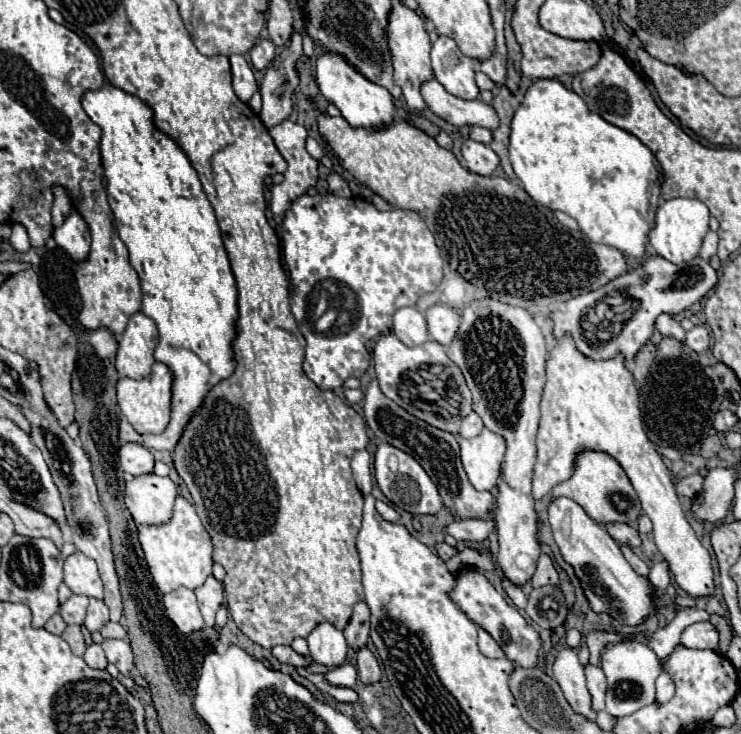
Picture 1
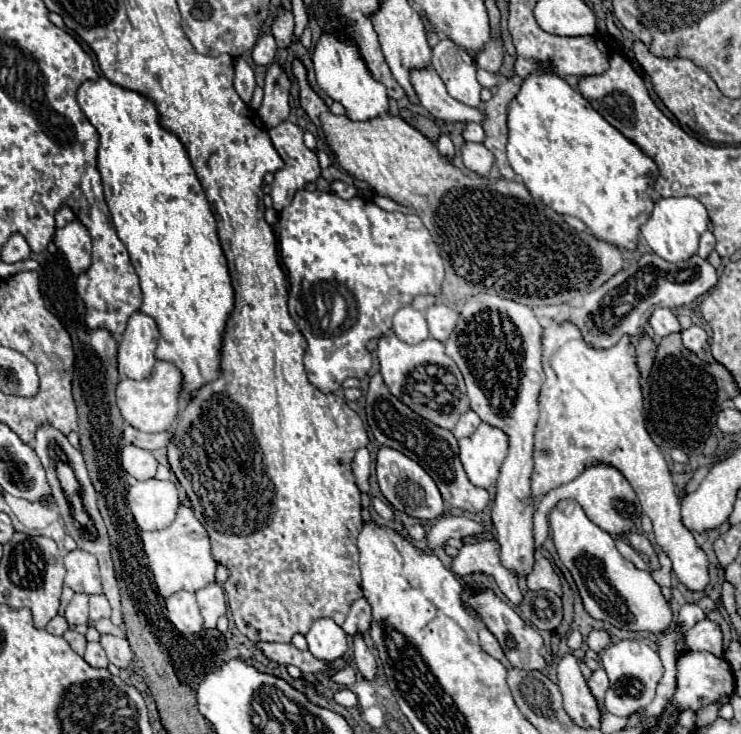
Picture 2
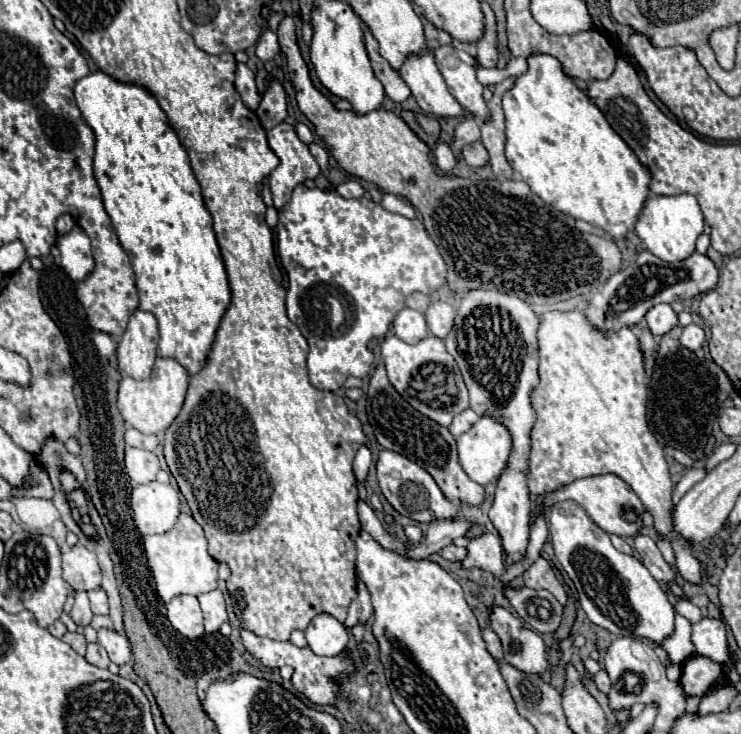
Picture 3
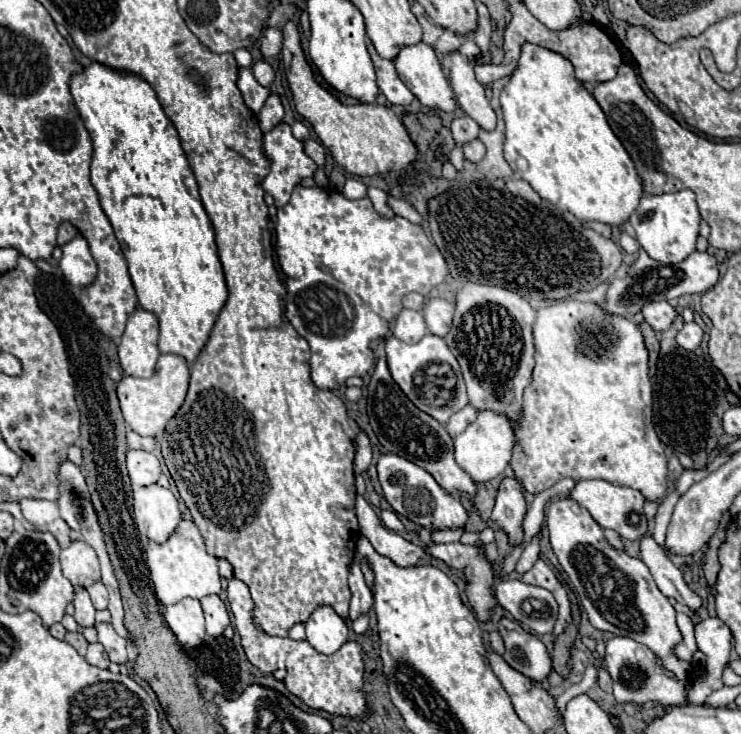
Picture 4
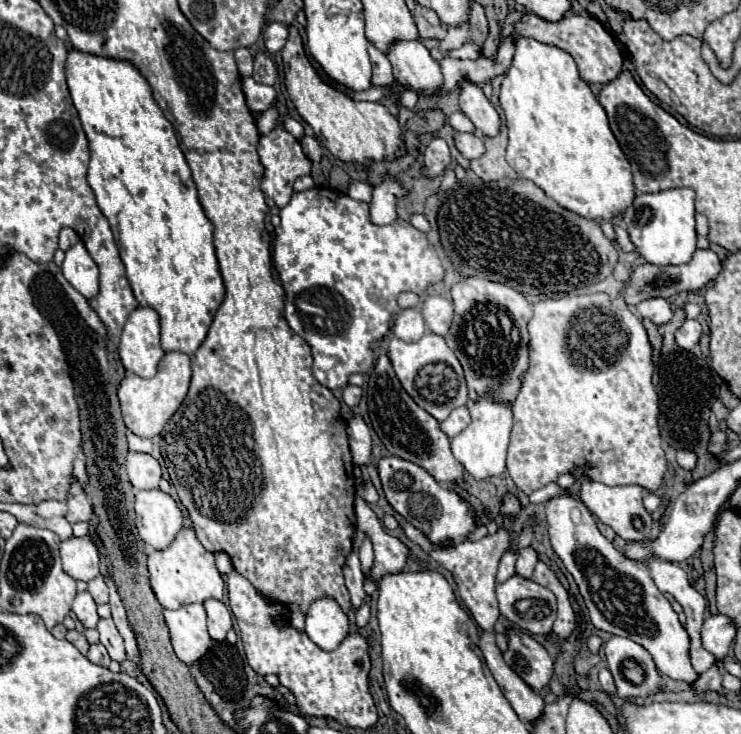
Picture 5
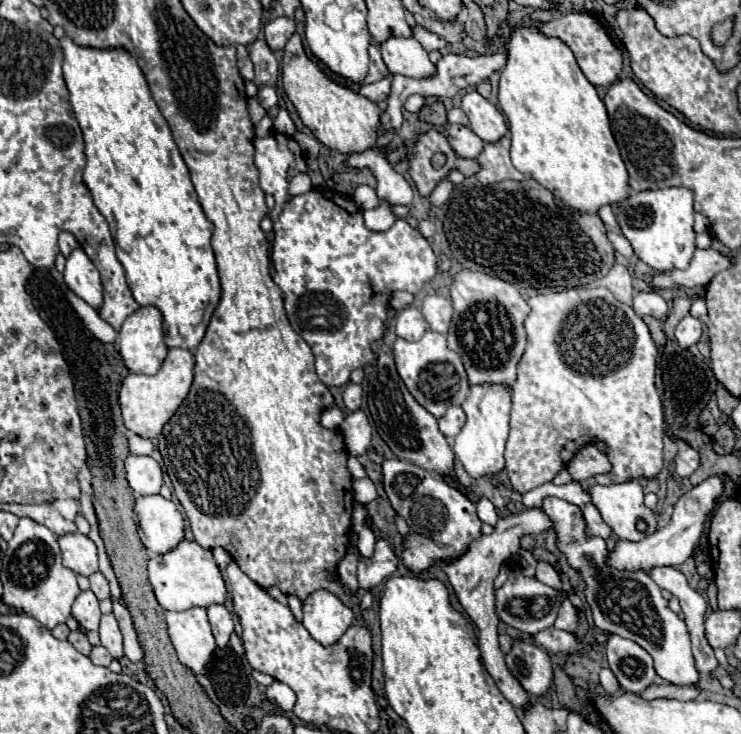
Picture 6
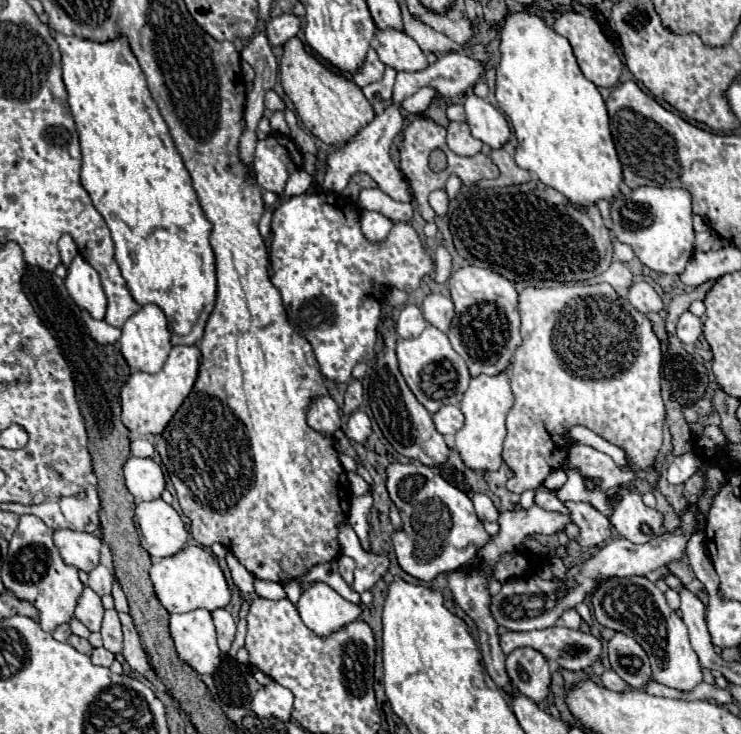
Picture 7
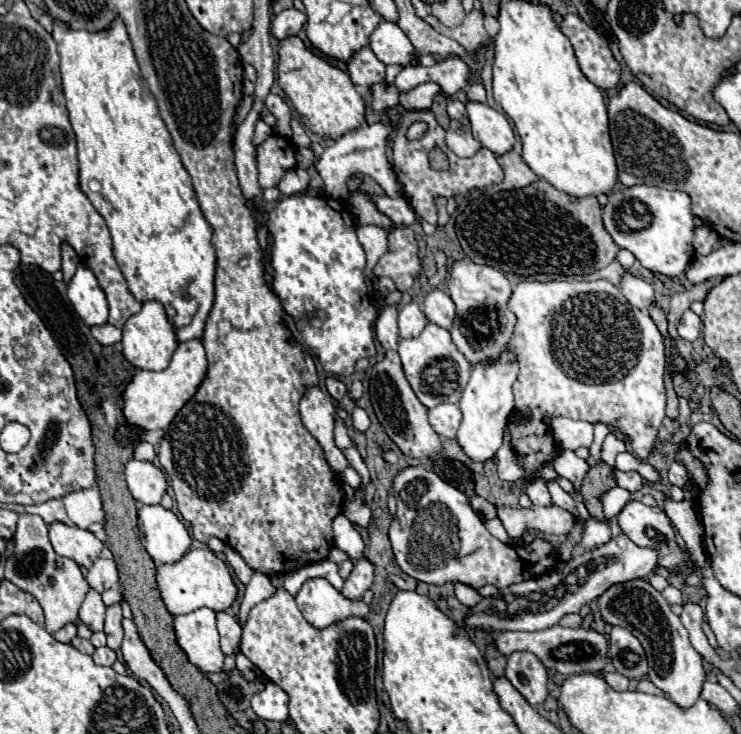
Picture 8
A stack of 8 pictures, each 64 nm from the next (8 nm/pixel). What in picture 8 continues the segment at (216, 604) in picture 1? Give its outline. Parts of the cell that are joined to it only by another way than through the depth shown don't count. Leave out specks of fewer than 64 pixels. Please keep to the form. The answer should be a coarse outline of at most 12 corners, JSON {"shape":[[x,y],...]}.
{"shape":[[228,612],[216,614],[222,652],[240,642],[240,624]]}

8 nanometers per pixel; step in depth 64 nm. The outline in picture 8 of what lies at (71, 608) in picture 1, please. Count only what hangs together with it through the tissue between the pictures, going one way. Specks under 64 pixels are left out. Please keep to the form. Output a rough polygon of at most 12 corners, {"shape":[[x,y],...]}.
{"shape":[[90,588],[78,612],[92,632],[104,628],[100,594]]}

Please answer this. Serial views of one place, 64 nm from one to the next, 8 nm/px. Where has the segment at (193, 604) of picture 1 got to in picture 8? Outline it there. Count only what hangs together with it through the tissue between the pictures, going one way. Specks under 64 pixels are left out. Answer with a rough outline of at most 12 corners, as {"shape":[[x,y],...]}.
{"shape":[[214,610],[174,616],[178,646],[204,674],[222,672]]}

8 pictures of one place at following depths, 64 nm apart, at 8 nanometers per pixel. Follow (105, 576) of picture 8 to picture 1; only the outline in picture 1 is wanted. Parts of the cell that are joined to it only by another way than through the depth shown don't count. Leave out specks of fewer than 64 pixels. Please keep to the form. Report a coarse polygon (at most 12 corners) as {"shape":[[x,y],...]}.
{"shape":[[90,598],[84,626],[98,632],[108,622],[102,600]]}

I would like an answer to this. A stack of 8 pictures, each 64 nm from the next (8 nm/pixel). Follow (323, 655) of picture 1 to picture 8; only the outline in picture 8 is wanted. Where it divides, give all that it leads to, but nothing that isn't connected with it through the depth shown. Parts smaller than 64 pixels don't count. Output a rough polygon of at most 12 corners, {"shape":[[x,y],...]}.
{"shape":[[308,580],[296,604],[314,628],[366,616],[328,580]]}

